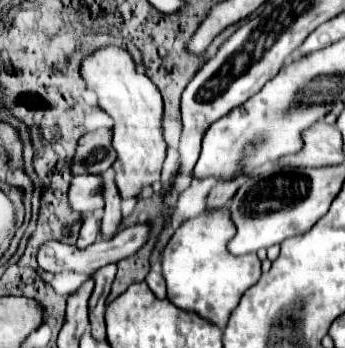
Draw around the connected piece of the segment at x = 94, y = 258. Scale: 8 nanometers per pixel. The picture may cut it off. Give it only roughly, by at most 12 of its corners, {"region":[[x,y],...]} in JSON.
{"region":[[134,223],[88,249],[58,241],[40,247],[48,273],[96,269],[138,253],[150,223]]}

